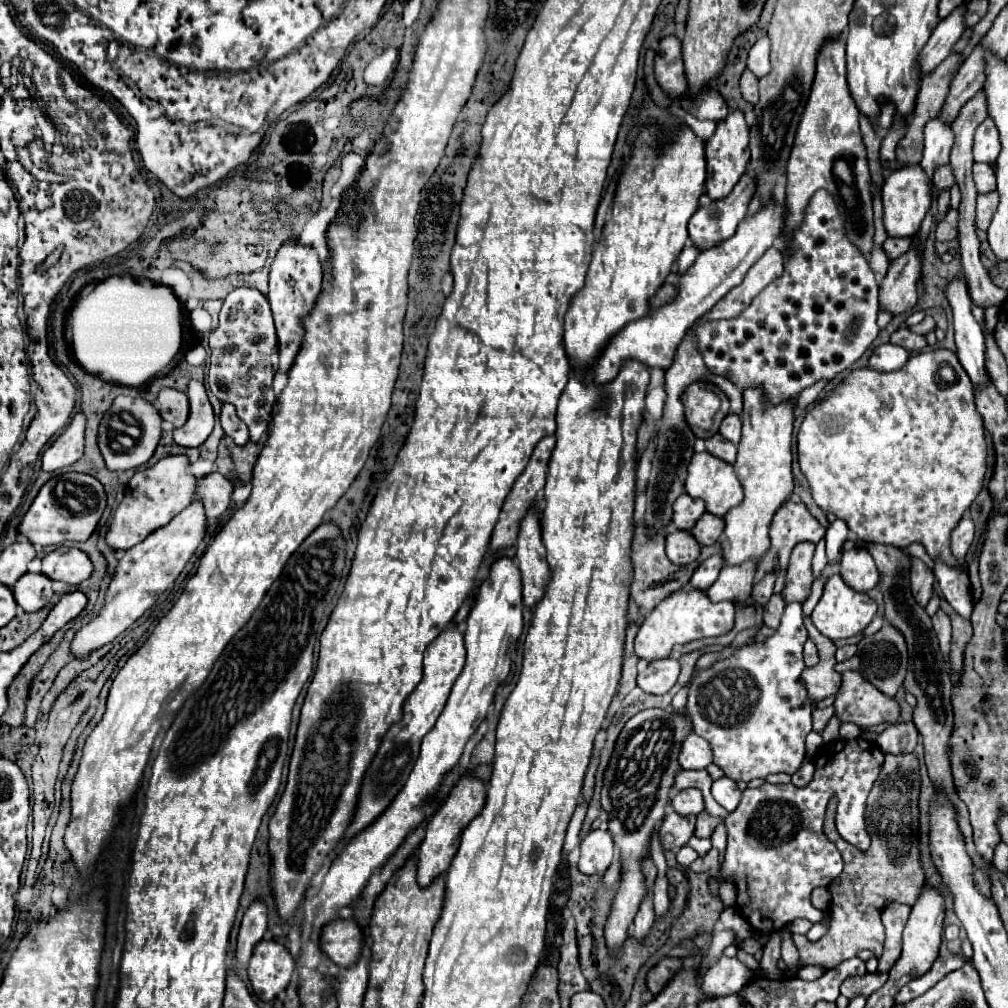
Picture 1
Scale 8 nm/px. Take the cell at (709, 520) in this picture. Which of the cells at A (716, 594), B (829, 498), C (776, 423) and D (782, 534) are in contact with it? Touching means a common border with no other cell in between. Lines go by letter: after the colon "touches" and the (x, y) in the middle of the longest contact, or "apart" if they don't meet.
A: apart
B: apart
C: touches (723, 530)
D: apart

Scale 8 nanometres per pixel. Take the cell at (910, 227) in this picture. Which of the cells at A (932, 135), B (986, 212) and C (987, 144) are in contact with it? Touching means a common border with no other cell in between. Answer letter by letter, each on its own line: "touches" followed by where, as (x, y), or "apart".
A: touches (924, 172)
B: apart
C: apart

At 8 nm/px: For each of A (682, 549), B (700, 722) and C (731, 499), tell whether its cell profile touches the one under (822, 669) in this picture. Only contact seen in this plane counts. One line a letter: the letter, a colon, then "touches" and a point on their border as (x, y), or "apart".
A: apart
B: touches (805, 686)
C: apart

